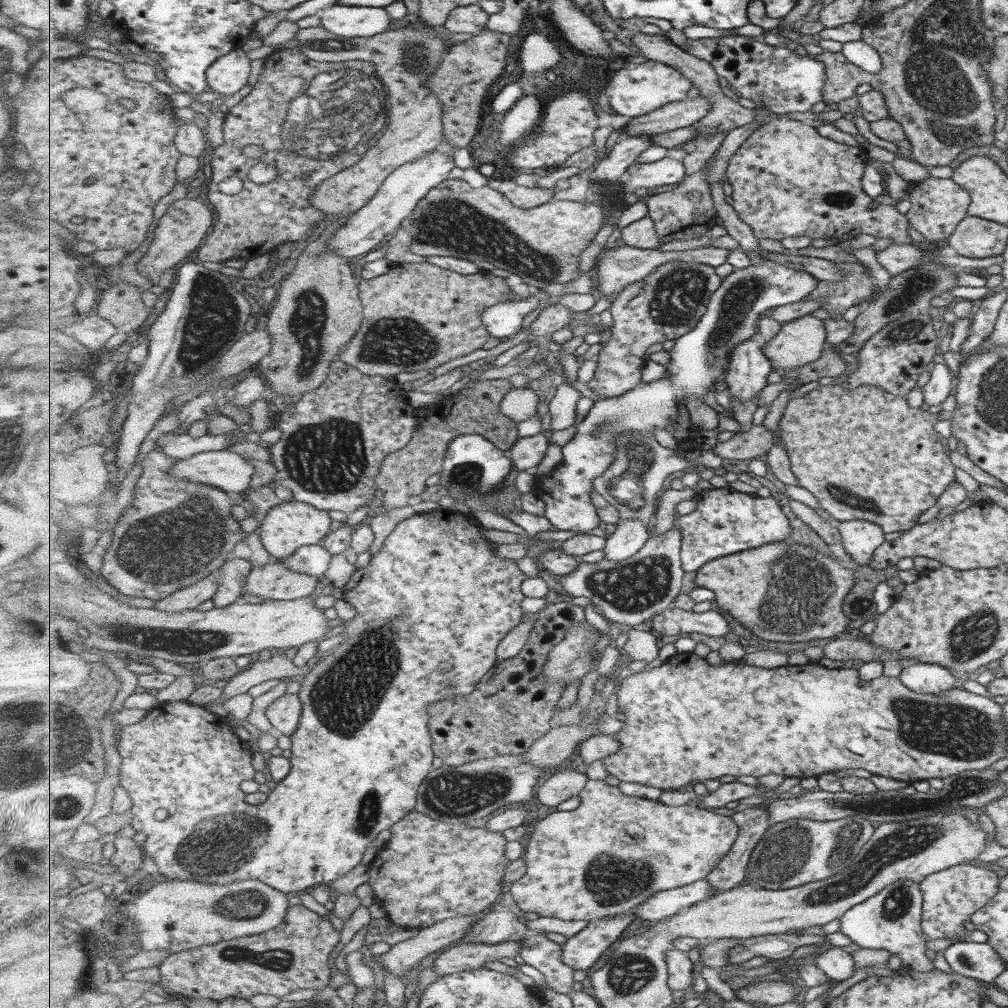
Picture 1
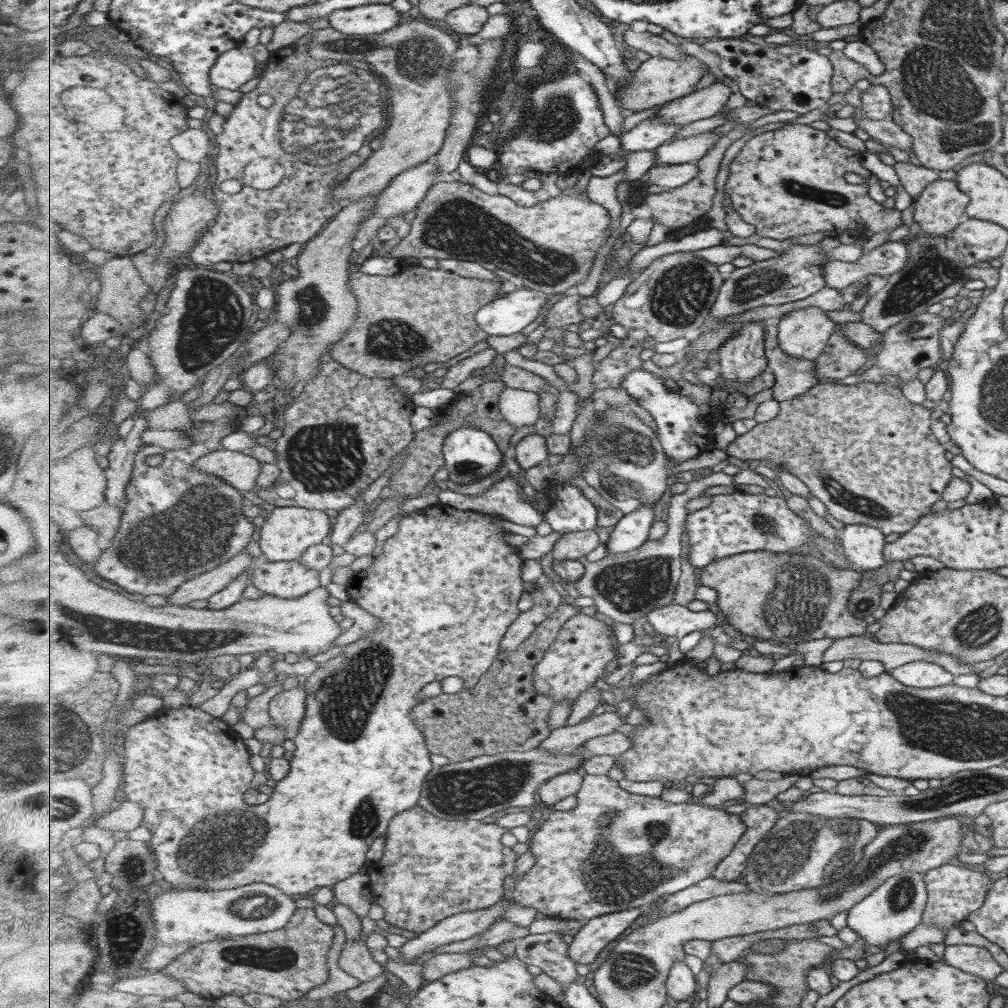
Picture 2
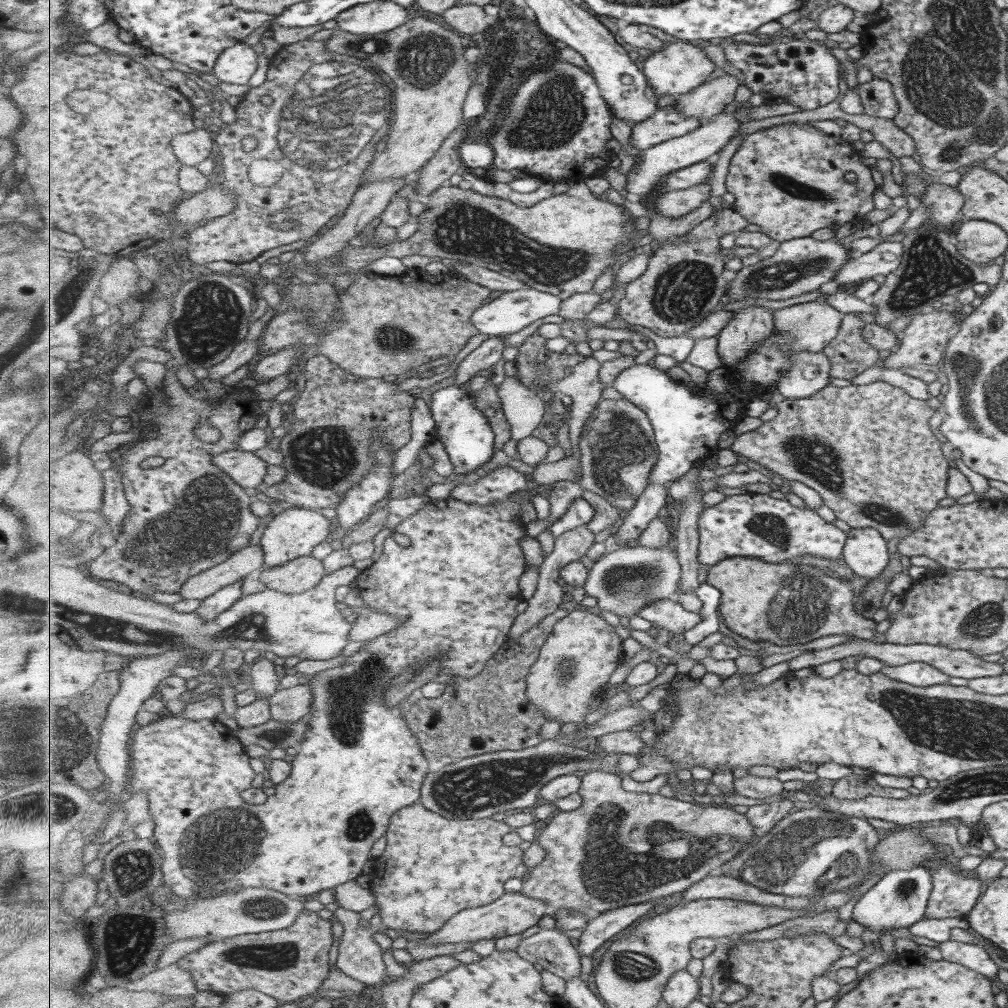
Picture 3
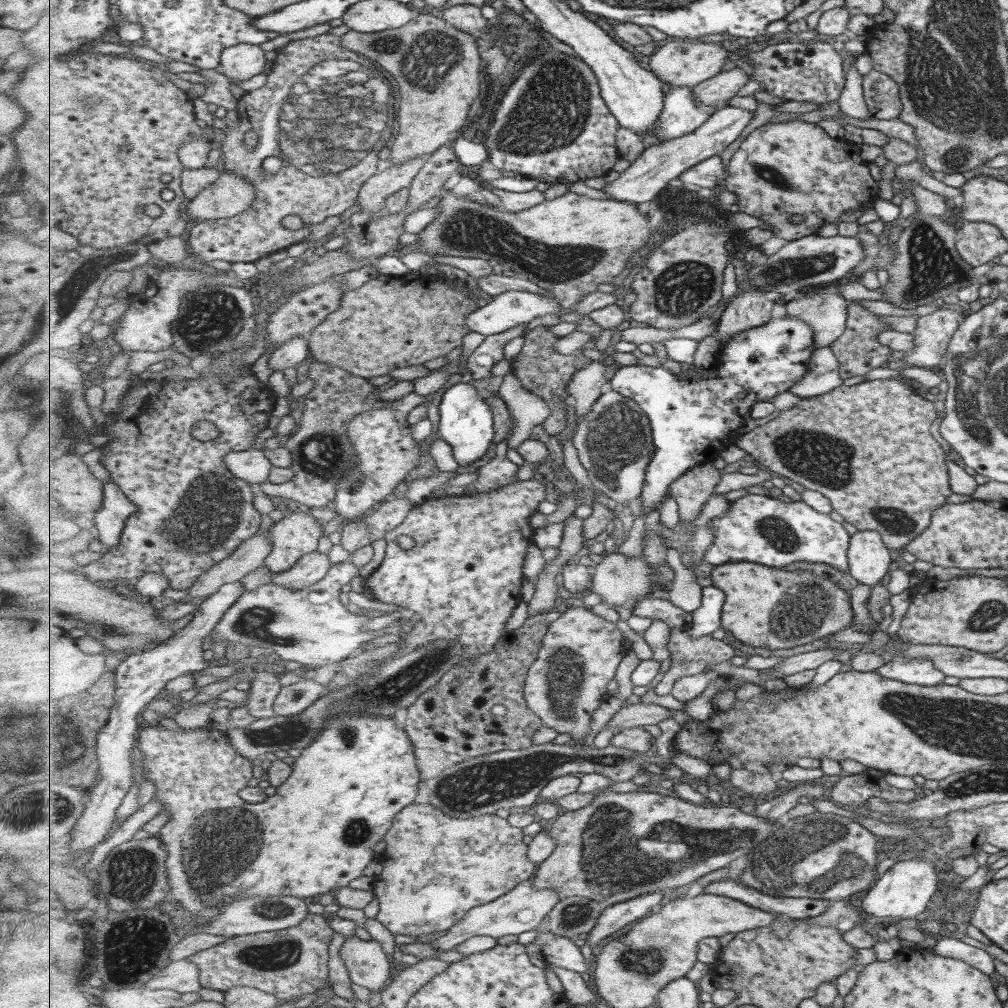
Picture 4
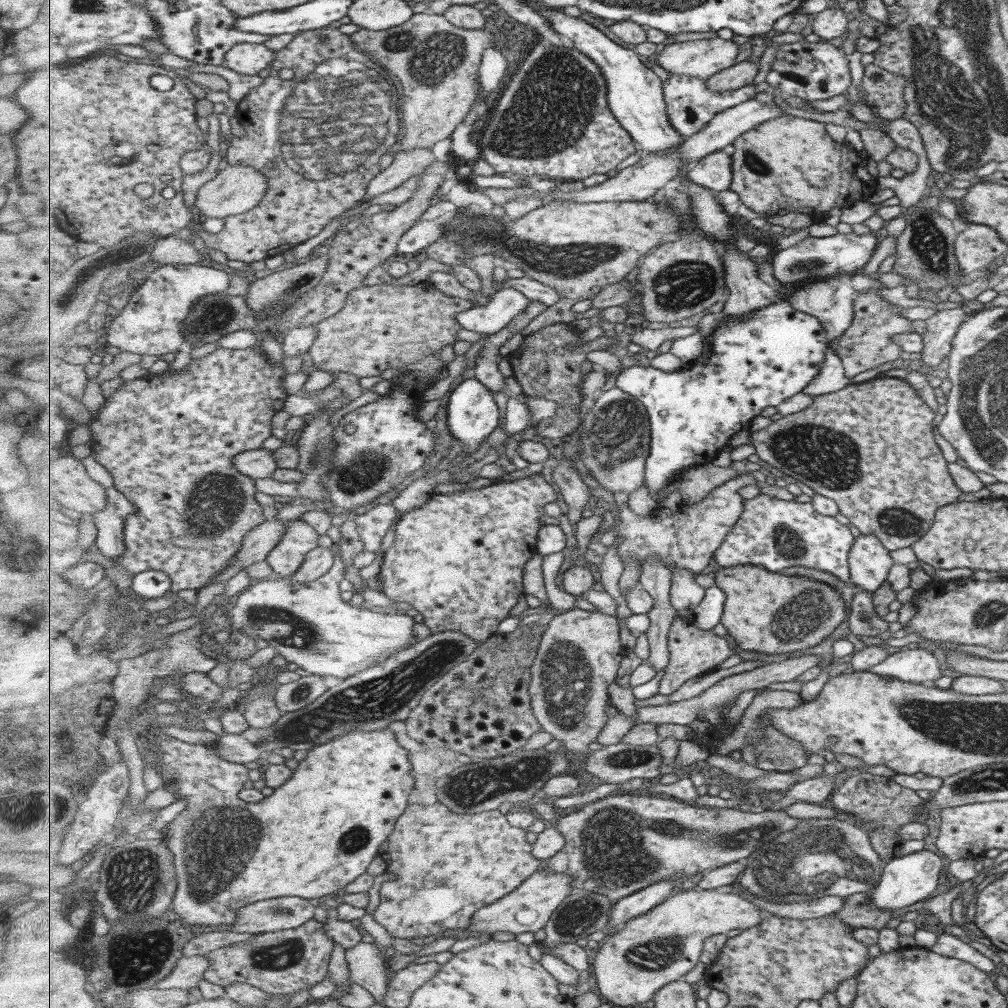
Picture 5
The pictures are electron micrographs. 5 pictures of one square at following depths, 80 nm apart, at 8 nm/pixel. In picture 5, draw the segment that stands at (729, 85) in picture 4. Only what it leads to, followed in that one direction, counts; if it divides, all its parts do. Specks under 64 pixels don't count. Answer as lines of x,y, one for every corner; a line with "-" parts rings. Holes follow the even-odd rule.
745,60
727,68
725,71
717,72
717,75
709,79
707,85
713,93
735,91
751,85
757,74
759,74
759,60
758,63

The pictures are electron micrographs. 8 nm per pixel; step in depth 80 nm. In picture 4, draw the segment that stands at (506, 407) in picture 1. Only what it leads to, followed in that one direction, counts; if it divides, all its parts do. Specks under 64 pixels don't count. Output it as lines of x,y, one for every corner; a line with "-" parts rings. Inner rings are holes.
512,372
503,376
499,394
508,404
510,415
516,420
514,433
507,438
507,447
517,449
529,439
535,426
543,424
549,418
551,408
543,398
523,388
521,380

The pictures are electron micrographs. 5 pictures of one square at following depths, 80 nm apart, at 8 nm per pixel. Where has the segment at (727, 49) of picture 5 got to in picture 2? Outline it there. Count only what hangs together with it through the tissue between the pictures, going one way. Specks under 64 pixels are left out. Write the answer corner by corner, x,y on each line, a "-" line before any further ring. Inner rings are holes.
685,54
681,61
664,57
651,57
646,62
634,66
635,80
621,91
621,105
627,113
638,113
655,106
672,103
675,100
691,95
699,80
709,72
709,67
694,57

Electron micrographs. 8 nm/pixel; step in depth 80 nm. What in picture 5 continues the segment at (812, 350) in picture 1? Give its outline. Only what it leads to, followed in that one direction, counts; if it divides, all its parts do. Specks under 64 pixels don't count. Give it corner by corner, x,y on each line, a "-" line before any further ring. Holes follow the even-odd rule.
848,273
828,276
827,278
813,280
813,283
809,281
805,287
797,289
792,294
790,300
792,305
797,310
806,312
809,316
814,316
819,321
823,331
825,331
827,342
845,334
847,327
850,326
851,319
854,318
853,298
856,297
856,294
853,294
853,288
851,288
852,280
853,276
849,276

